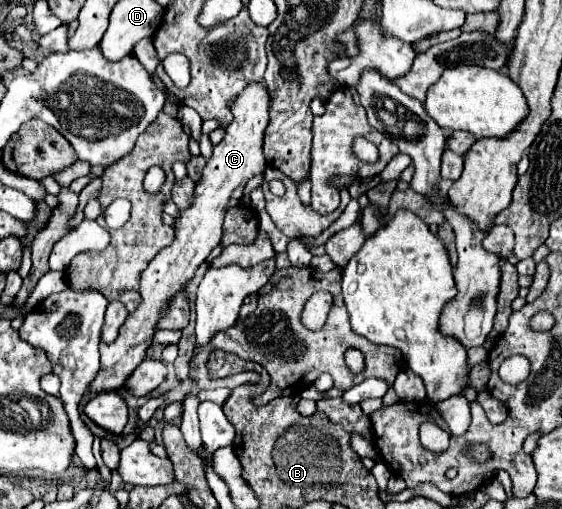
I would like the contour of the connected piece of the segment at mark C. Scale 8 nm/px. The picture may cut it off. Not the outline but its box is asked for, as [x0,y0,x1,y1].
[89,83,271,393]

